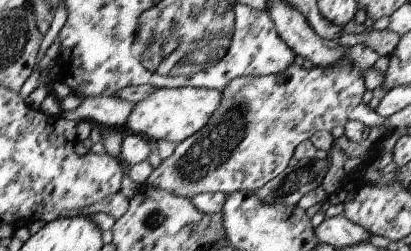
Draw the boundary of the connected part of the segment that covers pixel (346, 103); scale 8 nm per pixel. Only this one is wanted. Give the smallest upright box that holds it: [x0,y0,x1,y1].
[141,43,386,199]

